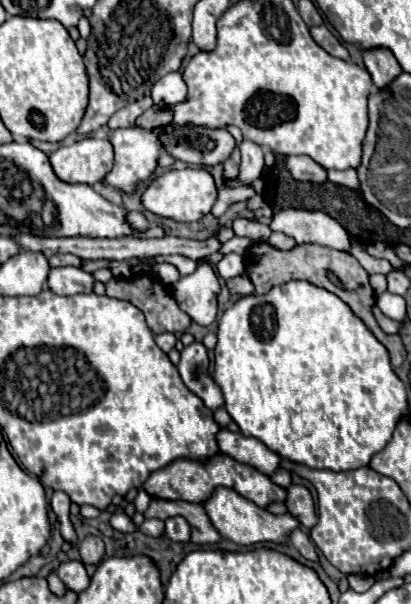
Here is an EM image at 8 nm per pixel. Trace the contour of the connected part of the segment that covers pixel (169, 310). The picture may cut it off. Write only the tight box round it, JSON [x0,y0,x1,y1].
[106,272,190,334]

